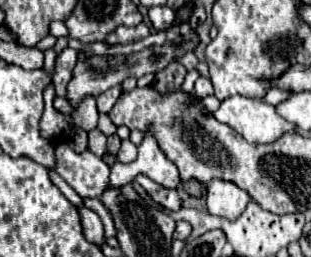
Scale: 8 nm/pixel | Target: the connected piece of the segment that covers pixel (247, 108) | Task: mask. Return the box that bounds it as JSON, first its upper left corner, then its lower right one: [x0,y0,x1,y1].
[211,96,295,144]

